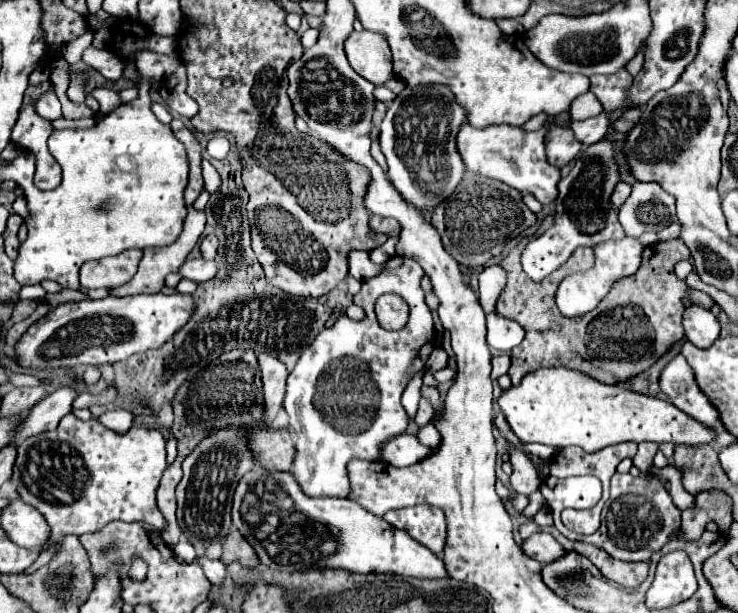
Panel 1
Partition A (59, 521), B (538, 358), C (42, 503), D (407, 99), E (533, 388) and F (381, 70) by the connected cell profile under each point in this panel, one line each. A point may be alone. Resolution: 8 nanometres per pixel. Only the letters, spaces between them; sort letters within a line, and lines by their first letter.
A C
B
D
E
F

